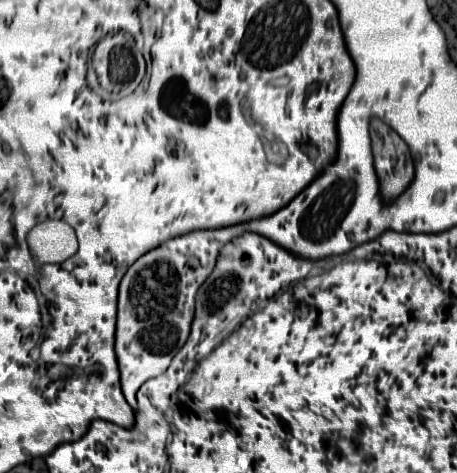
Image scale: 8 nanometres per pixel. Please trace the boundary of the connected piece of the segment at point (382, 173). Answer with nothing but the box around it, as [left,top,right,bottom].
[372,120,414,200]

